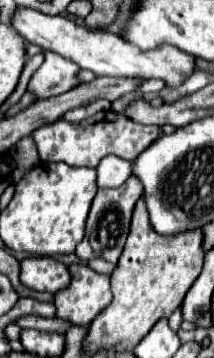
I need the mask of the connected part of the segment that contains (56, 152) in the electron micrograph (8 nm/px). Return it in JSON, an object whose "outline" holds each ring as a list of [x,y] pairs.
{"outline":[[[103,111],[79,123],[67,123],[65,119],[61,119],[57,123],[43,125],[32,133],[41,161],[63,161],[73,167],[97,167],[101,157],[109,153],[133,161],[141,151],[151,145],[151,141],[157,139],[157,135],[157,125],[141,125],[115,111]]]}

